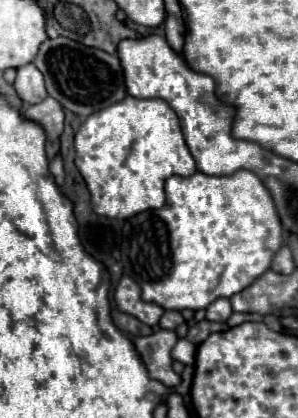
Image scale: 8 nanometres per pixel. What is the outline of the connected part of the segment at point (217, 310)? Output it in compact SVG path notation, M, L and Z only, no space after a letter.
M218 298L206 310L206 318L214 320L214 322L226 322L230 318L230 314L232 314L232 308L230 308L230 300L228 298Z

